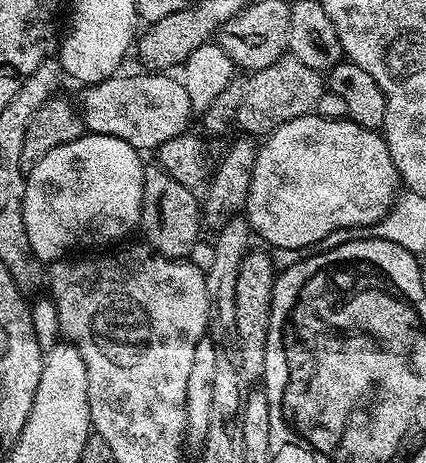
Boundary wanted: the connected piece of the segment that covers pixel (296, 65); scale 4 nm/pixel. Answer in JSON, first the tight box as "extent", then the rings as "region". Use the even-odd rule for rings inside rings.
{"extent":[236,55,326,139],"region":[[[291,55],[278,58],[270,67],[255,70],[251,77],[244,91],[242,107],[238,107],[236,125],[256,139],[282,127],[282,123],[290,123],[290,119],[309,116],[326,91],[321,74]]]}

